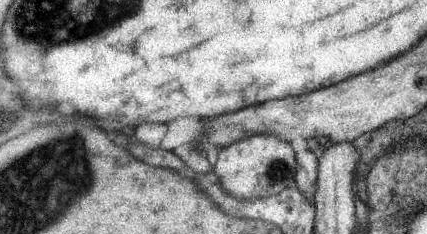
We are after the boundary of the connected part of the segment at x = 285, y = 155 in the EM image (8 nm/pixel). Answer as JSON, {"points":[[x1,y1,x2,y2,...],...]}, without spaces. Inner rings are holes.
{"points":[[265,134,252,135,221,147,211,171,218,177,221,189,235,199,254,200,269,197,287,186,293,187,293,175,296,174,296,169,291,146,289,142,279,141]]}

